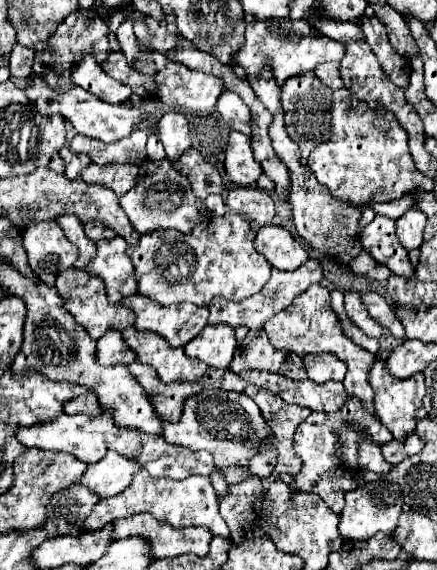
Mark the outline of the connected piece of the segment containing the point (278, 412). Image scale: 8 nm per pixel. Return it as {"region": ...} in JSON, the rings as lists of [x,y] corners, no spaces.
{"region":[[[247,386],[245,394],[257,406],[261,406],[261,414],[267,422],[267,428],[271,430],[271,446],[275,446],[277,450],[277,464],[273,470],[275,476],[279,472],[297,472],[299,458],[293,452],[293,434],[299,428],[299,424],[309,416],[309,410],[297,404],[289,404],[277,394],[259,386]]]}

